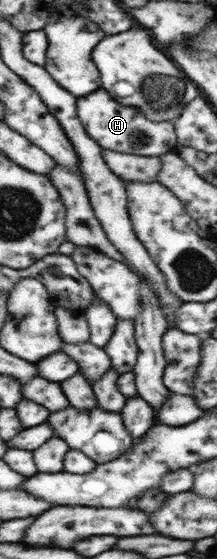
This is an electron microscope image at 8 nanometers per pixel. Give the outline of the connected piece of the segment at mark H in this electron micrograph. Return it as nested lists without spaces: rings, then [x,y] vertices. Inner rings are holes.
[[[97,89],[88,95],[78,97],[76,100],[76,113],[83,124],[89,137],[97,141],[101,148],[123,153],[133,153],[137,156],[160,157],[161,155],[173,152],[178,142],[172,121],[157,122],[143,116],[139,110],[128,105],[119,104],[105,89]]]

